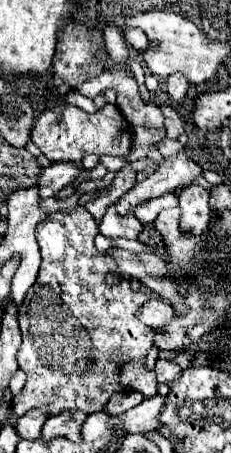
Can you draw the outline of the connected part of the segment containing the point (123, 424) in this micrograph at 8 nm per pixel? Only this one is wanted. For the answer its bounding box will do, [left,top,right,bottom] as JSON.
[107,396,163,434]

